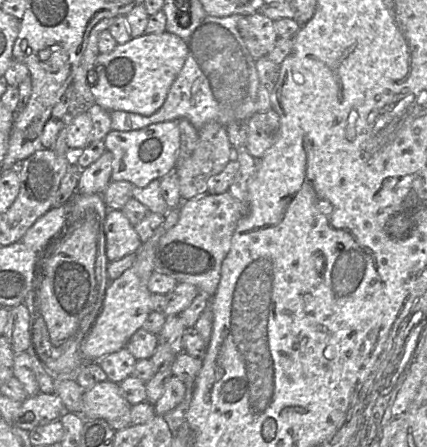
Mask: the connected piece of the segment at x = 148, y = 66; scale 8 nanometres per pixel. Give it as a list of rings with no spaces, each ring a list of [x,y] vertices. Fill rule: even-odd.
[[[170,32],[143,34],[118,44],[109,53],[100,53],[87,73],[95,105],[105,110],[127,111],[144,116],[155,113],[165,102],[169,89],[184,66],[186,43]]]

